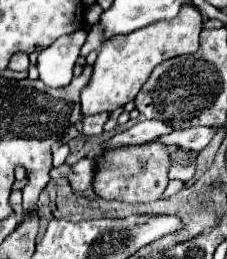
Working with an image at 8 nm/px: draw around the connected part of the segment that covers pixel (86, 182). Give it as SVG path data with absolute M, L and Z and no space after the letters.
M83 158L71 166L63 164L59 167L52 167L49 175L51 179L65 176L69 184L73 186L73 190L87 190L93 186L93 174L95 174L93 166L95 166L93 158Z

